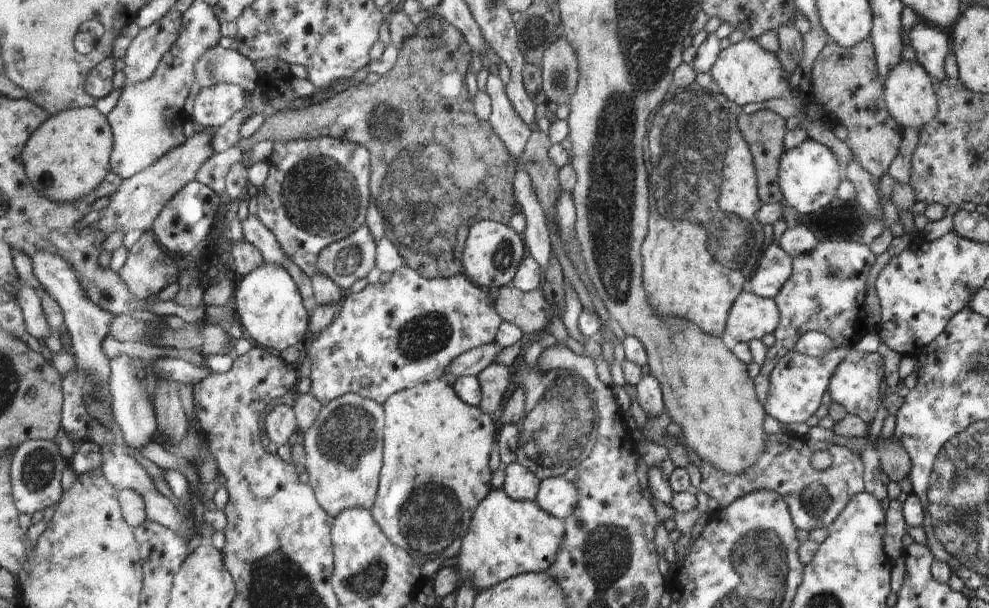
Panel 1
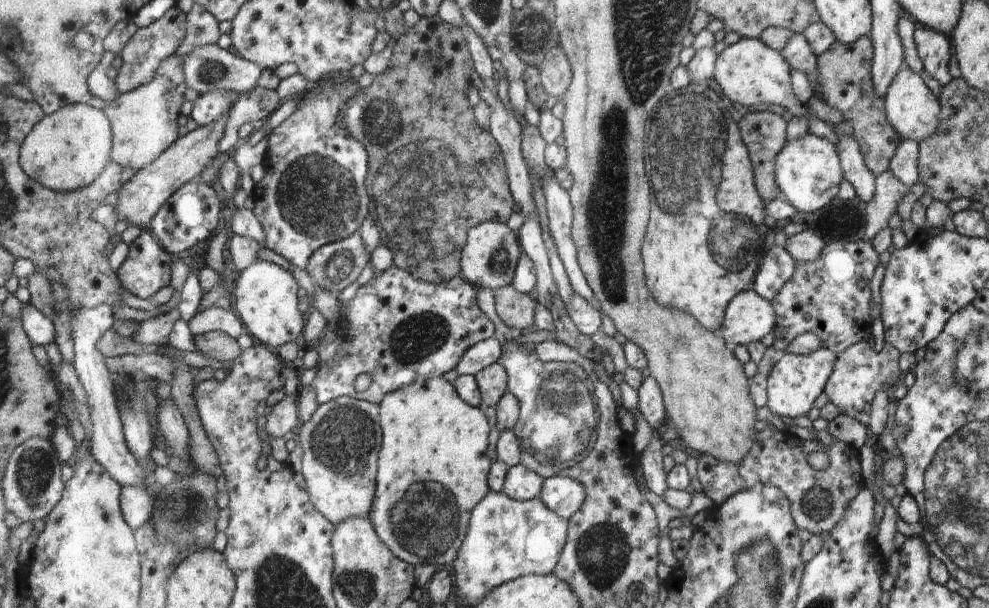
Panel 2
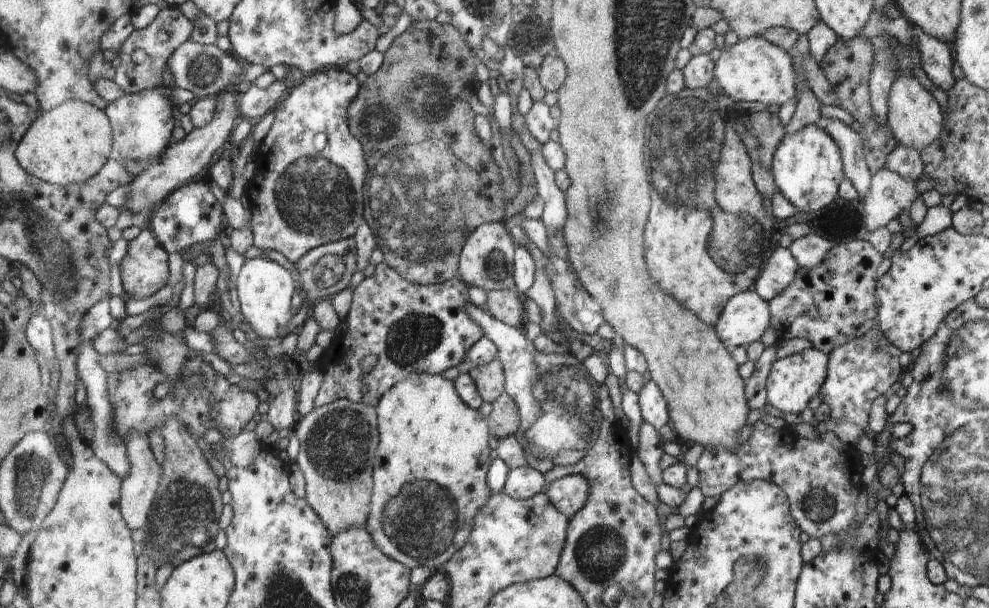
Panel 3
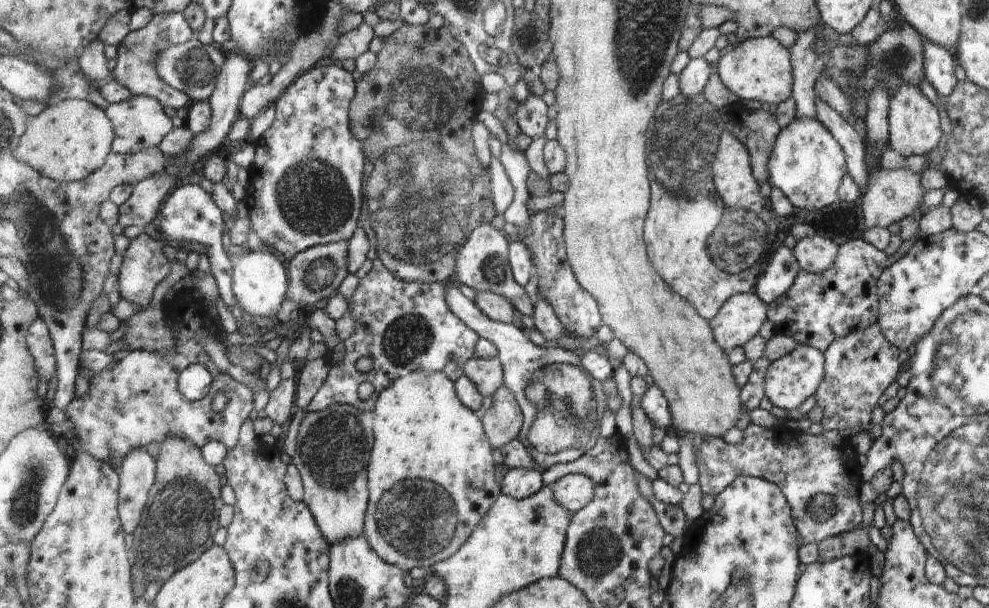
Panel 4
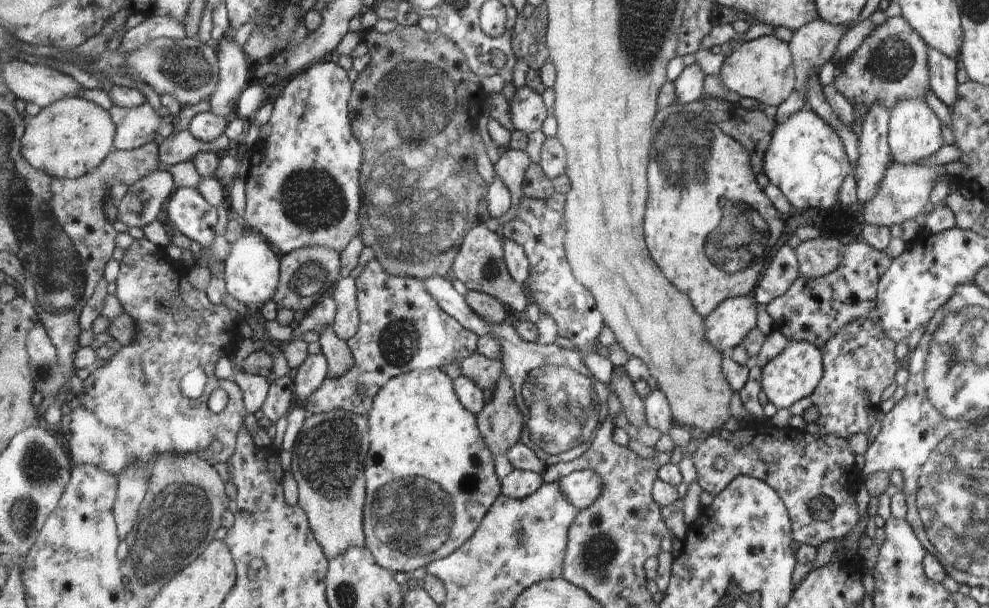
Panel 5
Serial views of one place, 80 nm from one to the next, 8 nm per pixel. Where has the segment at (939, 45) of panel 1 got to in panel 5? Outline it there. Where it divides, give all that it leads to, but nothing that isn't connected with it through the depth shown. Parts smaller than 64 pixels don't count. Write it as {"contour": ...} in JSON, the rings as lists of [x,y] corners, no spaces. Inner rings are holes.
{"contour":[[[928,47],[927,63],[930,65],[930,89],[947,107],[956,102],[957,62],[952,58]]]}

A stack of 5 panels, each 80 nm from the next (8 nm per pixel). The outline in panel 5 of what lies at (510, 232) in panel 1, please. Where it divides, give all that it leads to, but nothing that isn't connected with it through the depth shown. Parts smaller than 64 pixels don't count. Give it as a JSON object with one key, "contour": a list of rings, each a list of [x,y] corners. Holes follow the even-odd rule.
{"contour":[[[480,224],[466,234],[452,264],[450,277],[460,280],[469,291],[479,291],[498,298],[508,310],[522,312],[528,304],[528,298],[524,296],[522,288],[516,284],[516,281],[512,280],[511,274],[506,270],[506,264],[506,261],[502,262],[502,240],[484,224]]]}

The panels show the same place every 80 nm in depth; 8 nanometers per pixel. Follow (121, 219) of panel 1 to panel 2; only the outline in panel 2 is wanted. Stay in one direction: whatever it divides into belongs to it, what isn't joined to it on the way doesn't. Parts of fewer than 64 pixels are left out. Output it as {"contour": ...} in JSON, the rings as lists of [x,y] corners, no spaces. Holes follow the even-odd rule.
{"contour":[[[228,114],[212,124],[199,126],[192,132],[181,136],[160,158],[150,166],[129,175],[129,179],[119,192],[119,201],[115,206],[120,220],[136,224],[143,230],[150,227],[162,207],[180,188],[190,181],[198,179],[208,166],[221,156],[220,139],[222,138]]]}

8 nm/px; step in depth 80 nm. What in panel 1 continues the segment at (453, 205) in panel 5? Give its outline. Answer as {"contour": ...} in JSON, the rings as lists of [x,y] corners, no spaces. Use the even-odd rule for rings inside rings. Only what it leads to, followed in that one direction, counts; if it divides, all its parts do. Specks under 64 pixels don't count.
{"contour":[[[434,14],[426,17],[426,19],[416,25],[415,33],[401,44],[394,67],[385,75],[382,75],[373,85],[356,85],[321,103],[302,107],[299,110],[296,110],[294,107],[284,109],[272,115],[272,118],[268,117],[266,122],[264,121],[264,130],[268,132],[266,138],[270,138],[270,140],[287,141],[300,137],[330,135],[352,141],[354,144],[367,148],[371,153],[371,164],[374,167],[374,170],[371,172],[372,198],[376,200],[377,208],[386,221],[385,236],[395,244],[396,250],[403,258],[403,264],[411,269],[415,269],[420,273],[421,277],[427,277],[428,279],[438,277],[447,279],[464,272],[462,256],[464,256],[464,246],[466,246],[468,232],[470,232],[472,224],[476,224],[476,222],[481,220],[491,220],[503,222],[505,225],[510,226],[512,217],[516,216],[516,213],[520,213],[520,208],[516,208],[517,200],[515,195],[515,162],[520,160],[516,160],[508,152],[507,145],[496,134],[491,124],[488,121],[480,121],[479,117],[475,115],[475,104],[472,104],[468,92],[466,92],[466,96],[464,96],[464,92],[460,94],[460,90],[466,90],[464,74],[468,72],[468,64],[470,64],[472,55],[470,54],[466,38],[460,36],[459,29],[445,21],[444,17],[441,17],[439,14]]]}

